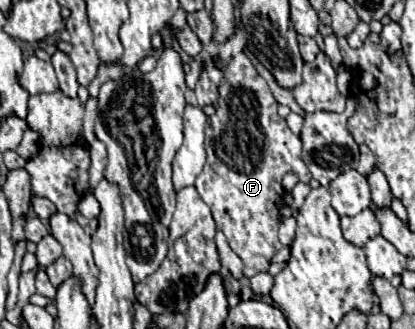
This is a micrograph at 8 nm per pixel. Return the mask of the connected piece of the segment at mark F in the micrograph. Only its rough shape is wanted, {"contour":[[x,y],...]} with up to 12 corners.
{"contour":[[244,53],[224,65],[196,179],[218,229],[268,271],[302,141]]}

